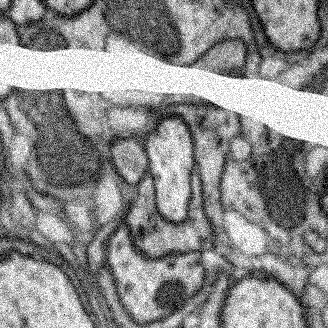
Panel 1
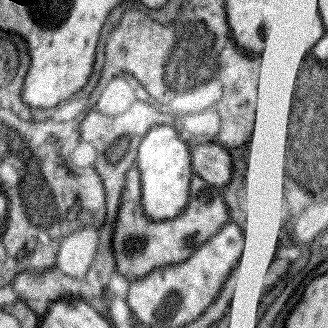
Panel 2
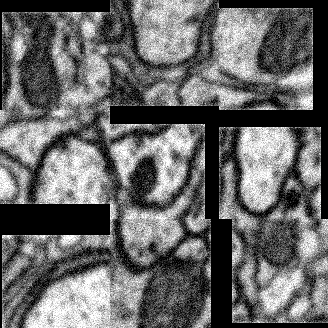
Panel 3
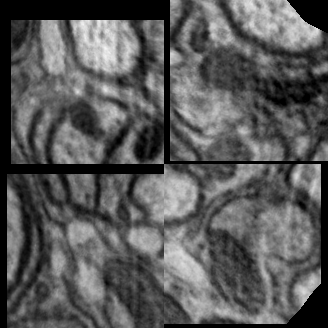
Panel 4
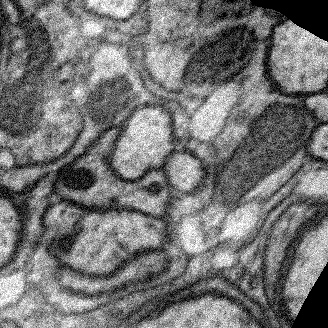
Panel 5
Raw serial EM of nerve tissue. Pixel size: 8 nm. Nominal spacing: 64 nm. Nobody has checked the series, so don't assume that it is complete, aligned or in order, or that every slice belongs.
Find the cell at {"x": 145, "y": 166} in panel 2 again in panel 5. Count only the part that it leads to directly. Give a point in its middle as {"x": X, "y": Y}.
{"x": 148, "y": 141}

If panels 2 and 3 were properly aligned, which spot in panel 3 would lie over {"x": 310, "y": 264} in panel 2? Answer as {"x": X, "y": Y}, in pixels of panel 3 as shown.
{"x": 44, "y": 264}

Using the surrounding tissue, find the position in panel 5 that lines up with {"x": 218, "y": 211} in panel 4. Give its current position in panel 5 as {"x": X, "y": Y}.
{"x": 160, "y": 82}

